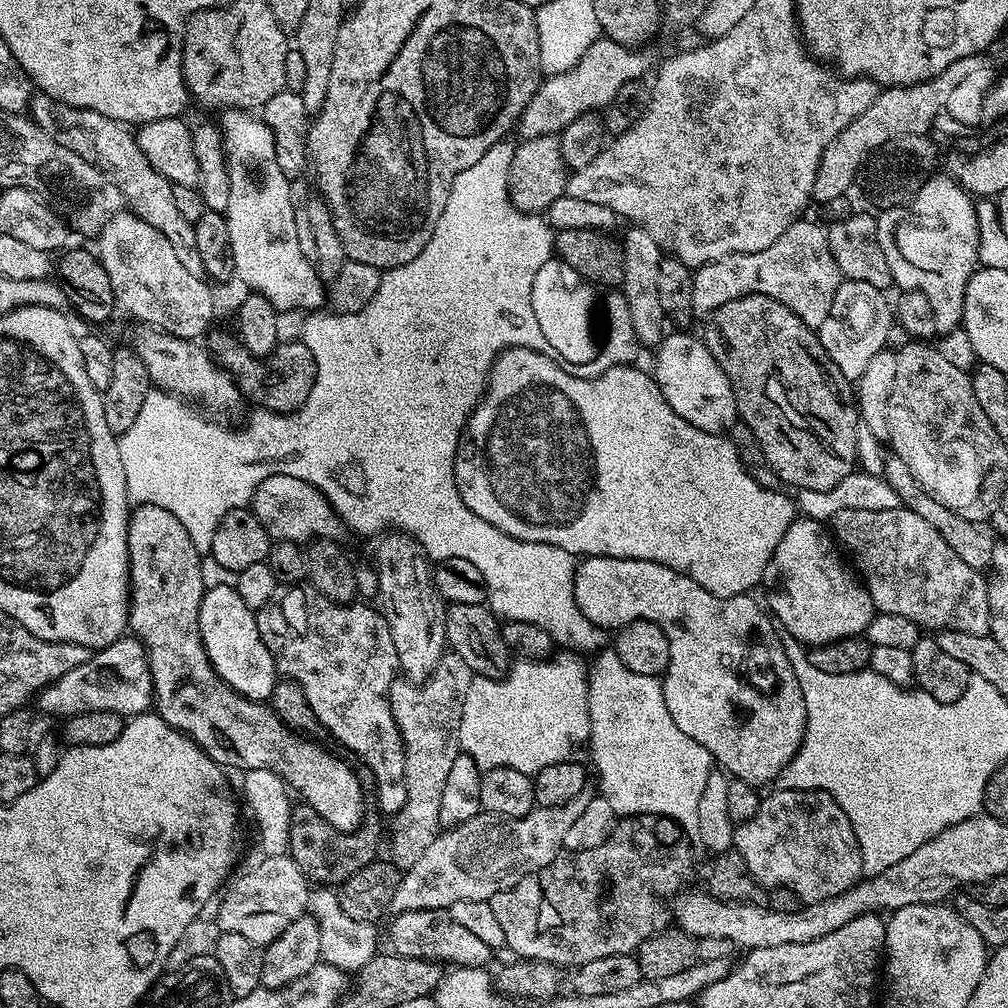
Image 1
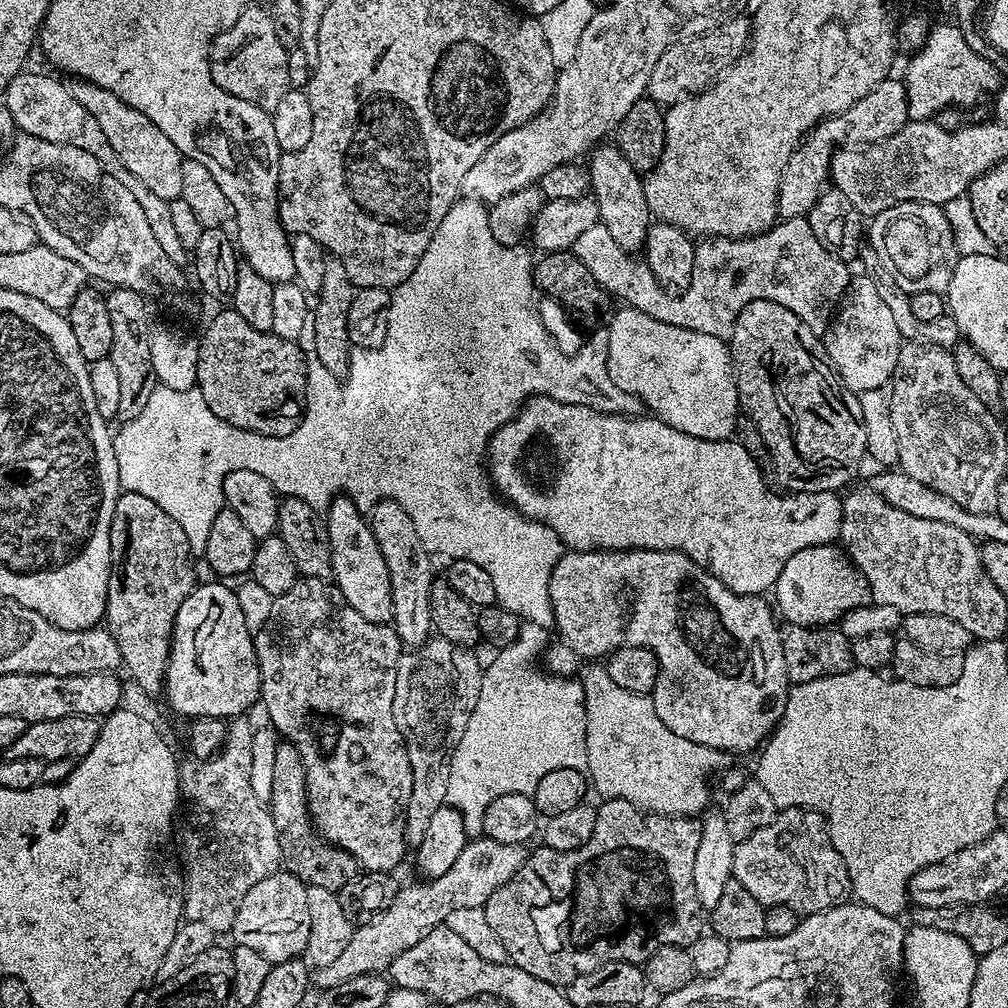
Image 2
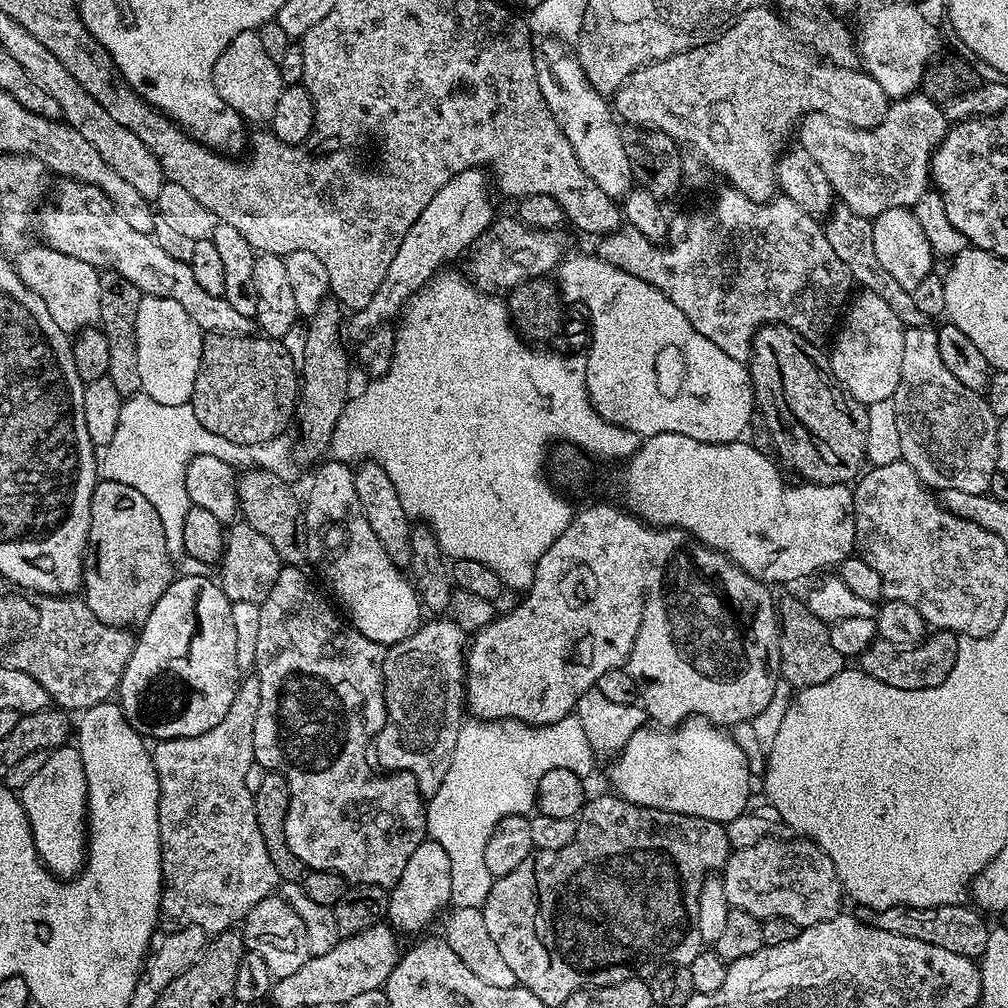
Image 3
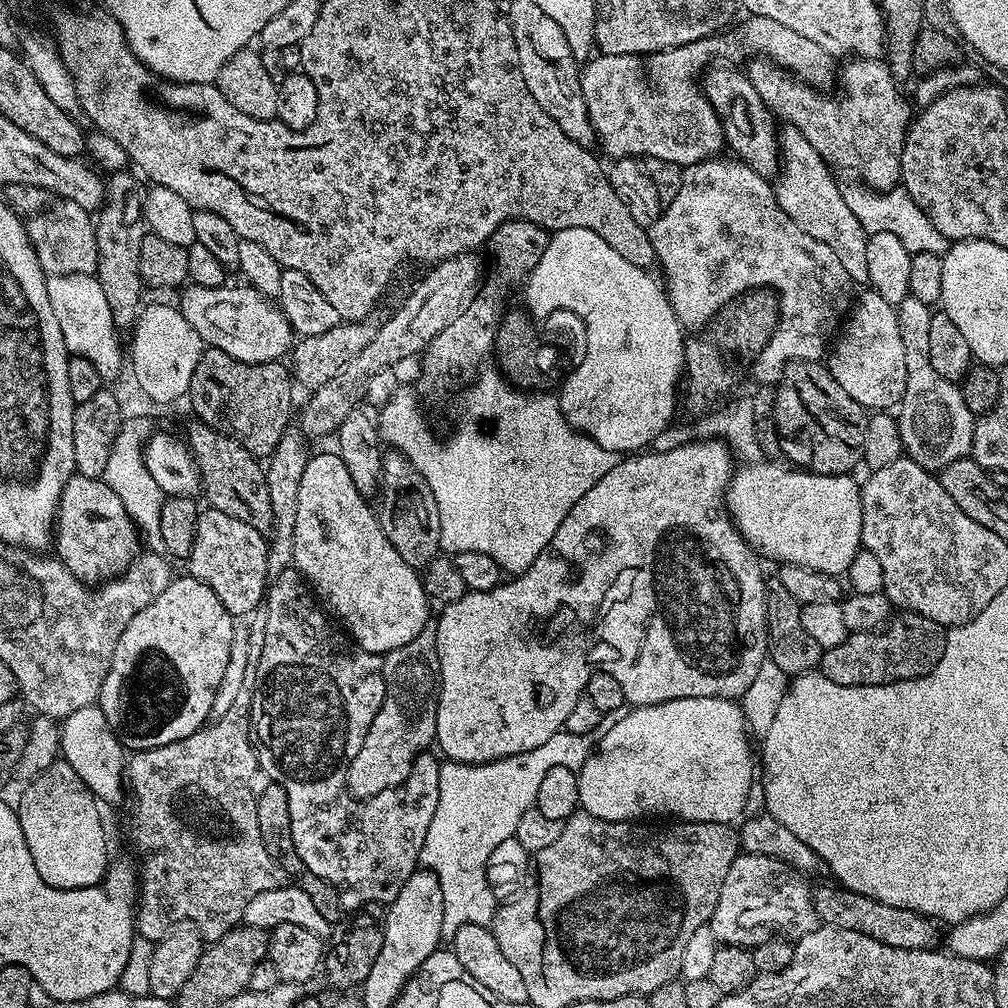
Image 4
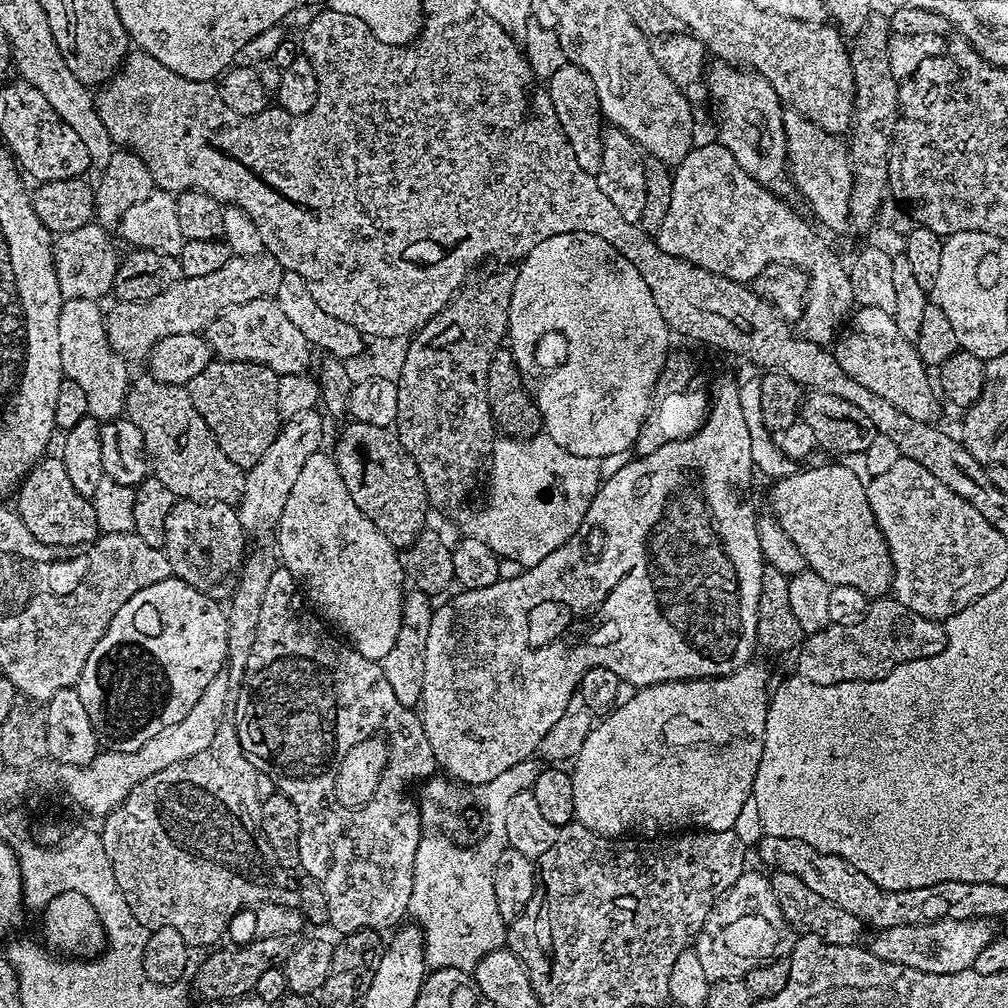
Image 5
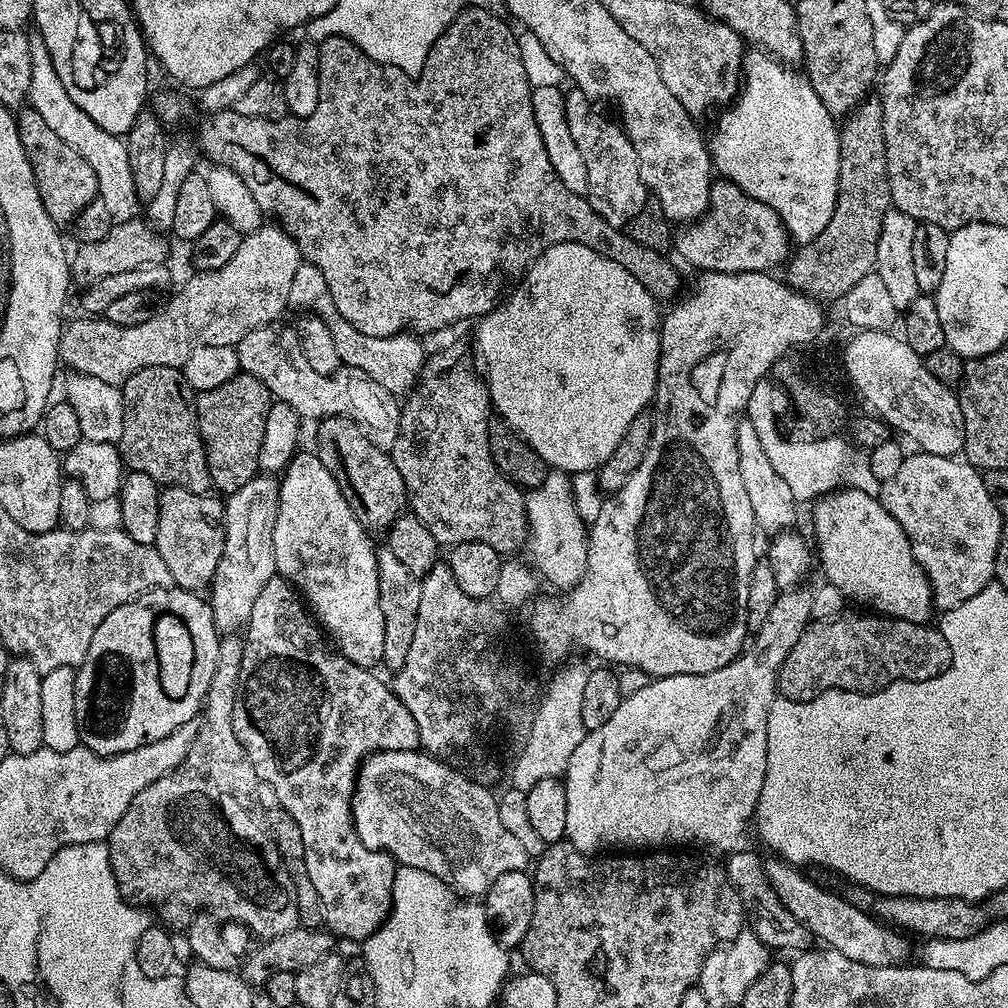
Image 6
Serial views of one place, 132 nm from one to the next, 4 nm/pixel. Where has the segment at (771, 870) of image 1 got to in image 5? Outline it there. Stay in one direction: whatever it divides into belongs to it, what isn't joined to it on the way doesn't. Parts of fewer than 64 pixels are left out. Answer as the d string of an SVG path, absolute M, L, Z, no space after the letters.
M746 870L732 889L716 901L704 929L694 941L694 951L700 955L710 982L738 980L747 976L751 968L777 959L781 955L780 947L789 943L788 932L790 925L784 919L771 879Z

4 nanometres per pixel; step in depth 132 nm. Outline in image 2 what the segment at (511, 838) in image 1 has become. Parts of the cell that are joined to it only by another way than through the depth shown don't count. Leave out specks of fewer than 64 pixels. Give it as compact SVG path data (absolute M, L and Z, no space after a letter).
M472 838L464 845L462 854L454 861L454 866L446 870L438 878L420 884L407 884L390 902L386 910L382 910L370 922L359 925L346 943L345 950L330 966L315 969L314 984L323 990L338 986L341 980L349 980L362 974L383 973L402 954L402 950L410 950L414 942L422 942L432 928L441 927L453 910L462 910L466 906L483 908L484 903L514 874L522 865L526 848L523 844L503 844L487 838Z

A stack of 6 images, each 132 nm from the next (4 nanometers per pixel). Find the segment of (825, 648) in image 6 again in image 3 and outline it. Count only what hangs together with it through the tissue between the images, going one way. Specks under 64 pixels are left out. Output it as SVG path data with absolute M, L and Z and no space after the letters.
M936 630L925 635L924 639L912 648L899 648L878 638L860 655L858 667L870 678L886 682L886 686L894 686L898 690L926 690L938 686L947 678L957 658L957 633Z

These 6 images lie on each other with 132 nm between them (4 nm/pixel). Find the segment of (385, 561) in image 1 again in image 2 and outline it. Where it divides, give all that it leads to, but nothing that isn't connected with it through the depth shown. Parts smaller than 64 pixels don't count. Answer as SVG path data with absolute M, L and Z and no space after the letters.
M380 500L369 511L368 521L390 573L393 628L403 645L422 645L433 631L429 602L432 583L436 579L433 557L422 544L410 514L393 500Z

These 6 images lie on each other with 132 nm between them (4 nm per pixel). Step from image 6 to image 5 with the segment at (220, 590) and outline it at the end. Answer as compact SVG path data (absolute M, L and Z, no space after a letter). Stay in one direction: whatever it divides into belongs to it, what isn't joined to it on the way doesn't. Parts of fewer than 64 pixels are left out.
M316 410L303 412L296 419L287 421L274 438L274 446L266 450L266 454L253 468L247 469L246 483L242 499L239 501L241 504L238 504L240 521L243 522L245 529L279 525L280 515L286 506L286 498L290 490L294 490L294 482L298 482L298 474L302 474L302 466L306 466L310 454L325 447L324 424L320 421L318 413Z

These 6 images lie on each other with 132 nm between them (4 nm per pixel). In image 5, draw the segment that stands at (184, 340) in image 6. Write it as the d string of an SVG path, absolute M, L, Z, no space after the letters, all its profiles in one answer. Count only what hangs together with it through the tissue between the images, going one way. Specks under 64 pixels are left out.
M263 254L256 257L240 257L232 259L216 270L214 274L206 274L206 278L190 278L184 276L170 290L143 302L128 302L121 312L116 312L107 321L108 340L112 349L124 357L125 361L140 360L151 357L156 343L162 338L170 338L174 334L204 334L215 320L219 320L228 309L275 297L284 269L273 256Z

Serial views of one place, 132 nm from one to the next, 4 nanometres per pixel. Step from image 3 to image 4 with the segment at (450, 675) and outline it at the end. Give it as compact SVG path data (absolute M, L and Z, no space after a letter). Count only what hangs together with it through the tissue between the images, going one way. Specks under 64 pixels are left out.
M425 630L418 634L418 638L414 638L414 642L408 642L401 648L387 653L383 657L384 661L384 702L378 714L374 718L374 722L370 726L370 730L366 734L366 738L362 742L362 750L358 750L358 754L354 754L354 758L348 767L348 791L358 800L369 800L371 796L382 796L385 792L391 792L394 788L407 785L412 772L412 767L416 764L416 759L427 750L433 747L436 738L436 719L438 718L438 698L440 697L440 663L438 662L438 650L436 649L436 633L432 630Z

